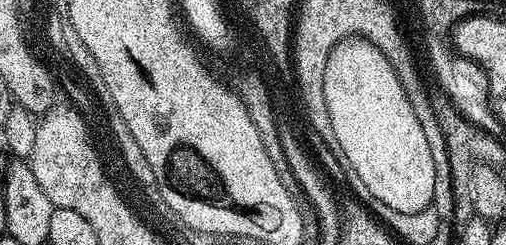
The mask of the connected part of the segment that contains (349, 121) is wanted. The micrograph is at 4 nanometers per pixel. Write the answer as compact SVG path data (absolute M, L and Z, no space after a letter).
M363 38L341 40L334 46L330 58L326 58L324 94L330 123L334 126L334 138L338 140L340 152L346 156L348 168L354 174L352 176L366 186L370 196L384 202L392 210L415 213L419 208L424 208L428 196L432 197L433 194L434 161L432 156L428 156L429 143L426 142L421 123L386 54Z

